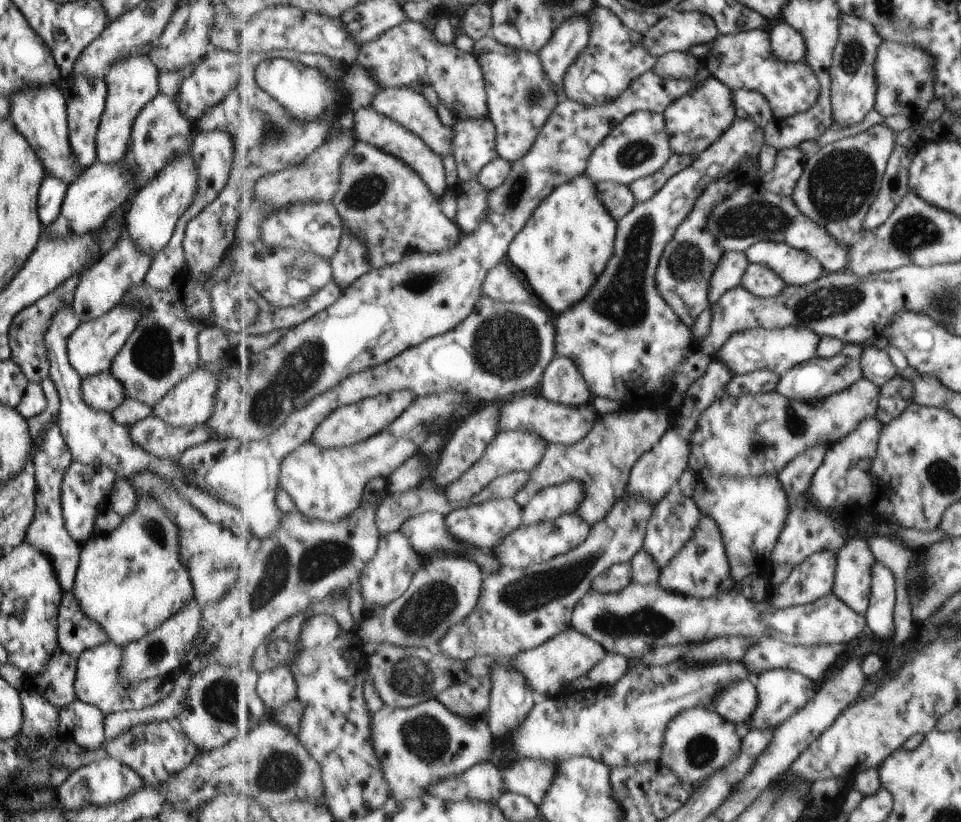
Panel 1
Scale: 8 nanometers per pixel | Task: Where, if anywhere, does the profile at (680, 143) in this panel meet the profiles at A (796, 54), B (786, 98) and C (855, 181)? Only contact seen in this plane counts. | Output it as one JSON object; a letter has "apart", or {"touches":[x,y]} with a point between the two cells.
{"A":"apart","B":{"touches":[722,81]},"C":"apart"}

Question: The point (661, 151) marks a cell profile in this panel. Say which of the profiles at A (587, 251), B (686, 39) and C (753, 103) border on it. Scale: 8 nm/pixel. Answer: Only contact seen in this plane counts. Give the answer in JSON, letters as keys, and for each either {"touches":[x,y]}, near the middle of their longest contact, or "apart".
{"A":{"touches":[590,178]},"B":"apart","C":"apart"}

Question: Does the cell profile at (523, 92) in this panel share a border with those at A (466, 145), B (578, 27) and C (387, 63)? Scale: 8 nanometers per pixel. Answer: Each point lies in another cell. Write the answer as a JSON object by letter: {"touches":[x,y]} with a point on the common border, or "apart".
{"A":{"touches":[495,134]},"B":{"touches":[547,76]},"C":{"touches":[484,79]}}

